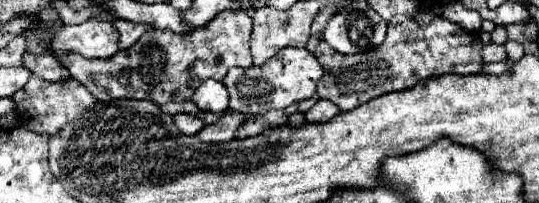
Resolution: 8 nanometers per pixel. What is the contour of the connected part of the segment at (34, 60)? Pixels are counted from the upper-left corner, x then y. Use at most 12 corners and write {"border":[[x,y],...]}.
{"border":[[23,53],[23,67],[35,77],[69,77],[51,53]]}

